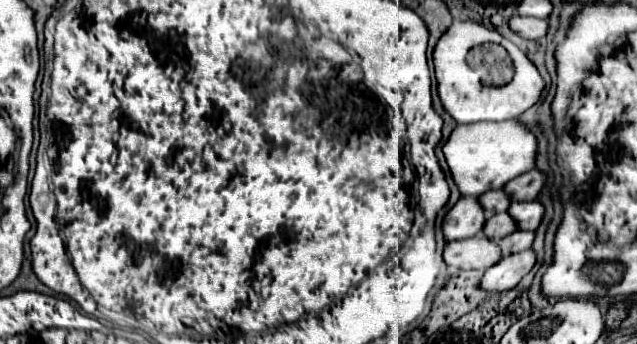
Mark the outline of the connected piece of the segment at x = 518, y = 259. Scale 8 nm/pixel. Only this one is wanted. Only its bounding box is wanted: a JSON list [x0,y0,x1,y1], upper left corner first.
[480,249,536,293]

